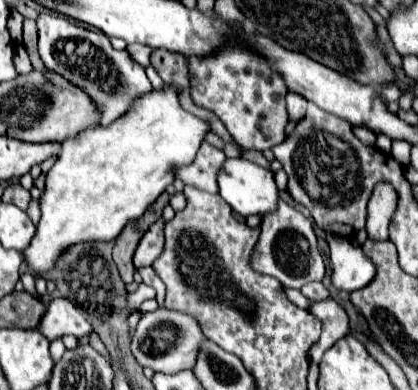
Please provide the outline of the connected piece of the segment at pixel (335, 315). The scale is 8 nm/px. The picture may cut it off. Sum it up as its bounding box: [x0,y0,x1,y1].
[309,299,349,347]

